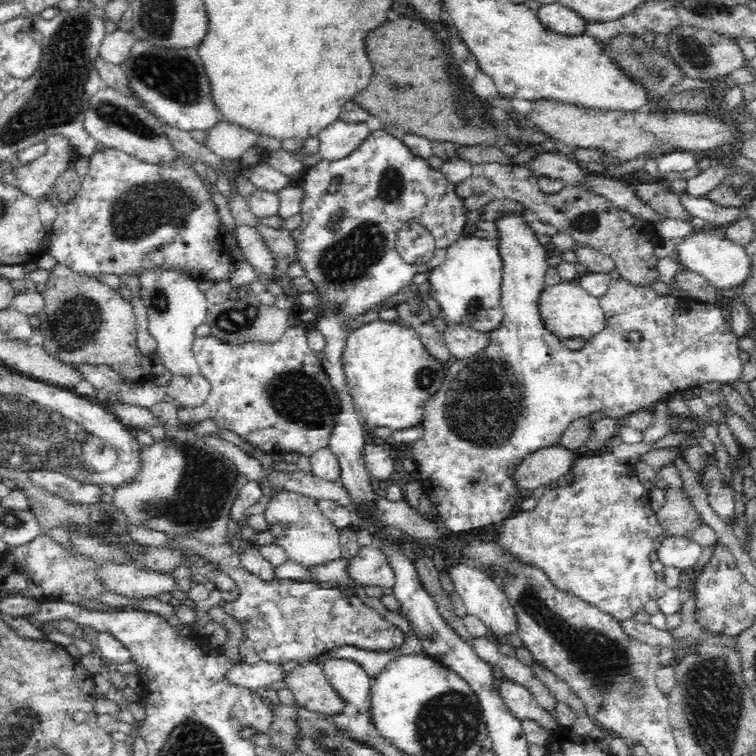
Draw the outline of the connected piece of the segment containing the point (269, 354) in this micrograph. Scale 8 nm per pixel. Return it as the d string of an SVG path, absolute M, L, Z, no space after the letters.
M290 323L282 339L274 343L258 340L226 343L213 335L197 338L193 343L193 352L199 362L199 372L211 383L211 392L206 402L192 408L194 422L211 419L220 429L236 432L254 448L259 447L270 455L296 453L310 457L318 450L328 448L337 425L337 414L341 412L341 399L322 367L322 360L318 360L309 348L308 333L309 328Z

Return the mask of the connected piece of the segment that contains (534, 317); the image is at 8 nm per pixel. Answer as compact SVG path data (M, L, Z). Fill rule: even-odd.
M512 212L510 215L502 215L495 220L495 226L499 234L500 251L503 260L501 306L504 318L495 330L488 333L487 348L468 358L452 358L449 361L450 364L440 390L430 400L426 400L426 404L424 404L426 406L424 408L424 422L421 424L424 429L424 436L420 440L416 440L414 446L412 446L413 460L417 464L418 480L423 494L432 499L433 508L437 512L437 521L444 522L446 524L444 528L448 528L448 531L452 530L452 532L466 532L467 530L474 530L474 528L484 528L484 526L490 526L490 524L502 524L506 522L507 518L520 512L518 504L521 502L520 489L522 488L514 480L514 471L522 461L525 461L526 457L530 457L545 448L558 446L562 442L562 434L565 433L570 423L576 418L582 418L582 416L588 416L588 414L592 413L601 413L610 418L619 419L638 412L638 410L654 408L664 395L673 397L682 392L682 390L691 389L692 386L700 387L702 383L717 382L724 387L737 382L738 378L742 378L743 362L739 357L739 338L734 335L730 328L730 322L726 321L726 318L722 315L722 310L718 310L715 303L698 302L695 299L681 296L678 298L658 295L651 287L631 285L630 282L622 277L617 281L612 281L606 294L599 298L602 311L605 312L606 316L604 330L591 341L585 342L582 349L578 351L567 350L564 347L563 340L550 333L546 329L546 324L542 321L539 296L546 288L545 274L549 266L546 261L546 251L538 241L537 234L529 226L527 217L520 213L513 214ZM631 331L640 333L641 341L636 344L629 341L628 336Z

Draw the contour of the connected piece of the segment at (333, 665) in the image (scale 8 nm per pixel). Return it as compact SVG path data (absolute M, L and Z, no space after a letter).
M333 658L324 662L323 671L347 704L357 708L366 705L371 694L372 679L360 664L353 660Z

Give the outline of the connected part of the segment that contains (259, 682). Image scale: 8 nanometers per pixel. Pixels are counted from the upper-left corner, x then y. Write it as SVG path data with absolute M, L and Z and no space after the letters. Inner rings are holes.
M260 661L256 664L243 662L235 664L233 669L229 670L228 679L238 686L248 686L258 690L266 688L276 680L284 680L285 676L282 664Z

